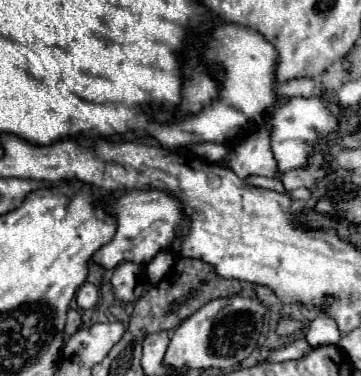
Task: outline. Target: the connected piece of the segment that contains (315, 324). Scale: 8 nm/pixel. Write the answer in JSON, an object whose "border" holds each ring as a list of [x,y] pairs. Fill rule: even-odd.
{"border":[[[320,313],[318,319],[314,319],[306,331],[306,341],[312,345],[312,347],[318,347],[318,345],[336,345],[340,339],[340,333],[338,333],[338,327],[336,323]]]}

